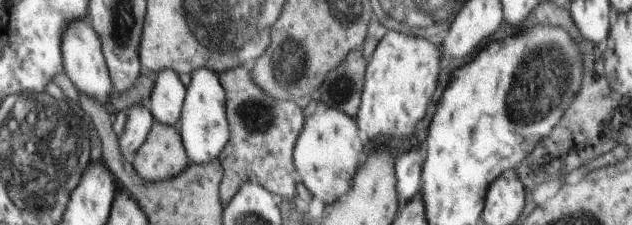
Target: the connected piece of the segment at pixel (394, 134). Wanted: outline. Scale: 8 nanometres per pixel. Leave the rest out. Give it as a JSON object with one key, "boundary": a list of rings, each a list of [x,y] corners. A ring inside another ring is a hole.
{"boundary":[[[386,30],[380,38],[366,68],[361,107],[358,108],[358,129],[366,133],[368,142],[378,137],[398,141],[412,137],[416,123],[424,117],[432,99],[438,71],[438,47],[428,43],[430,38]]]}

